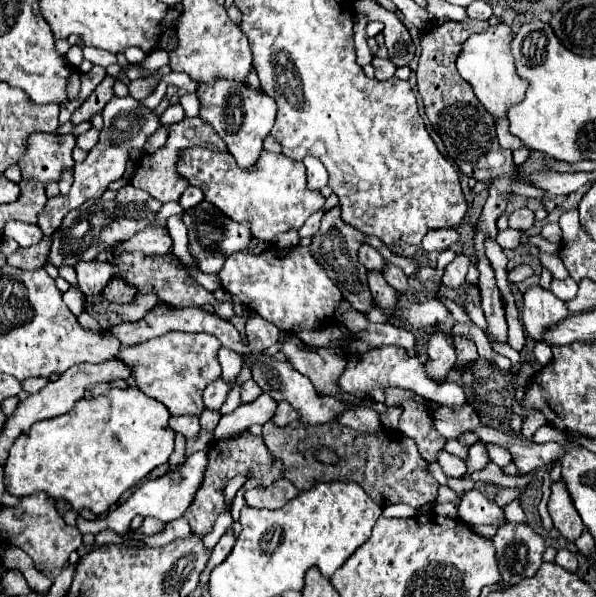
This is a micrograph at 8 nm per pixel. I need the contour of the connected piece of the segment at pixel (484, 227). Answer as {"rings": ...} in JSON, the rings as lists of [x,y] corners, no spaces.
{"rings":[[[462,20],[462,22],[444,22],[444,24],[428,24],[422,32],[420,32],[420,40],[422,40],[422,56],[420,56],[420,64],[416,70],[416,78],[418,78],[418,92],[424,100],[426,106],[426,116],[432,122],[434,130],[442,136],[448,154],[454,158],[454,162],[458,164],[458,168],[470,176],[476,178],[480,182],[488,184],[488,200],[484,204],[484,210],[476,222],[476,230],[474,230],[474,248],[476,248],[476,258],[478,258],[478,270],[480,270],[480,292],[482,292],[482,310],[484,316],[488,320],[488,330],[494,338],[498,340],[506,340],[506,320],[504,320],[504,302],[500,298],[496,280],[494,280],[494,268],[484,252],[484,242],[488,238],[496,240],[498,228],[496,228],[496,220],[498,216],[506,210],[508,202],[510,202],[510,186],[512,186],[512,176],[516,172],[516,164],[512,160],[512,152],[504,150],[498,144],[498,136],[496,136],[496,120],[486,112],[486,108],[482,108],[480,100],[474,94],[474,88],[470,84],[466,84],[466,80],[462,80],[458,68],[456,68],[456,58],[458,52],[462,50],[464,42],[476,34],[476,32],[484,32],[488,30],[490,24],[488,20]]]}

